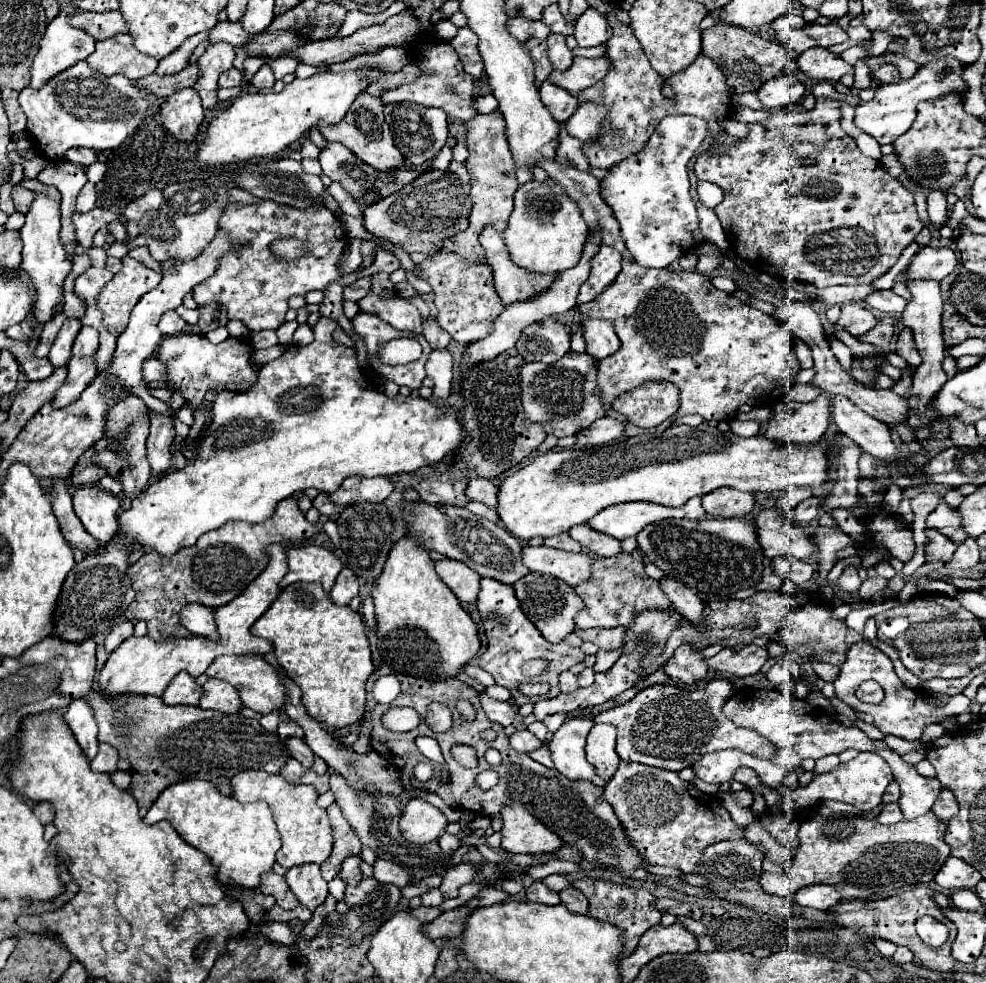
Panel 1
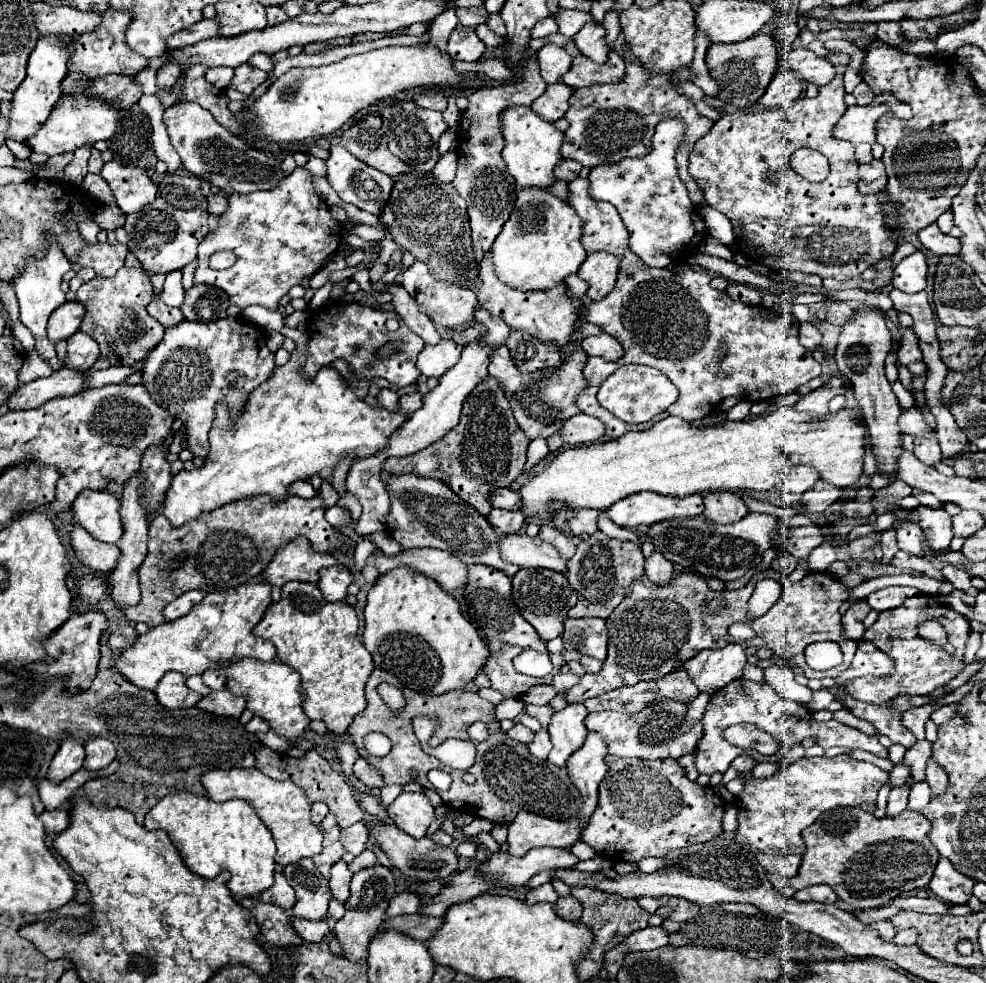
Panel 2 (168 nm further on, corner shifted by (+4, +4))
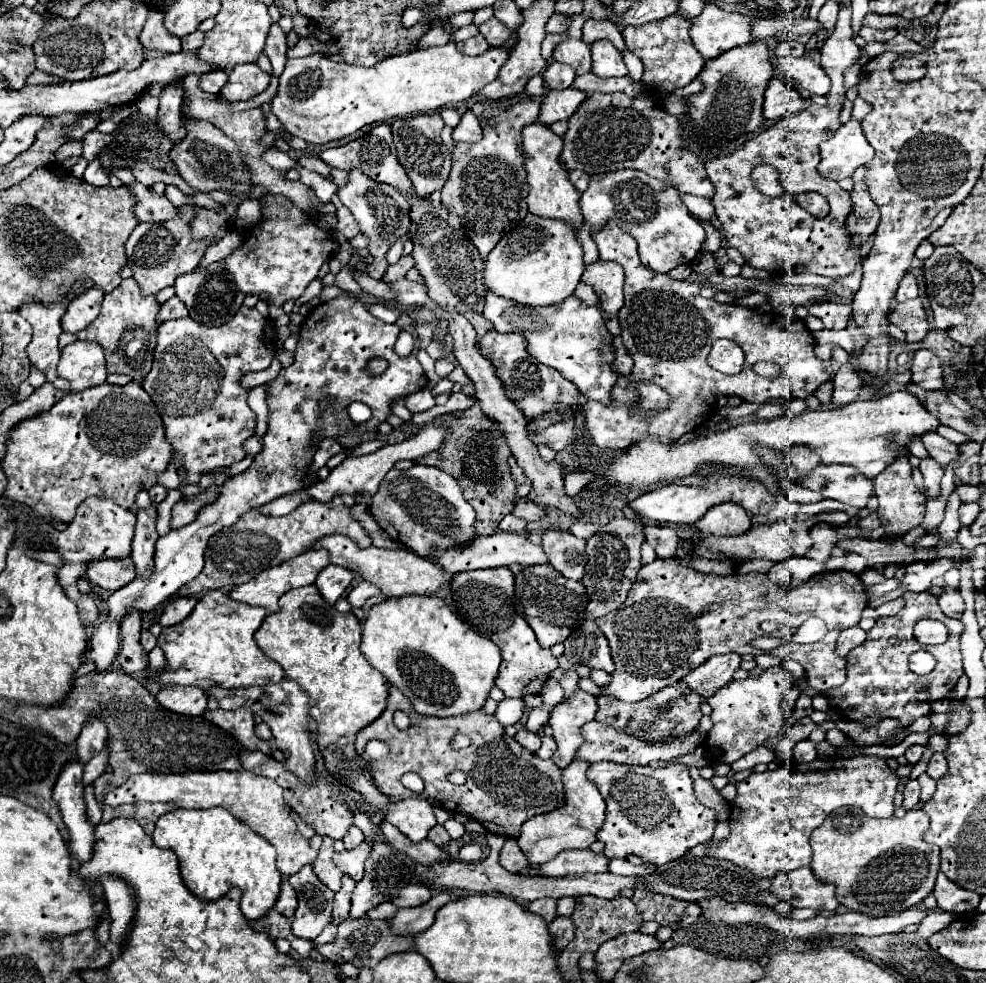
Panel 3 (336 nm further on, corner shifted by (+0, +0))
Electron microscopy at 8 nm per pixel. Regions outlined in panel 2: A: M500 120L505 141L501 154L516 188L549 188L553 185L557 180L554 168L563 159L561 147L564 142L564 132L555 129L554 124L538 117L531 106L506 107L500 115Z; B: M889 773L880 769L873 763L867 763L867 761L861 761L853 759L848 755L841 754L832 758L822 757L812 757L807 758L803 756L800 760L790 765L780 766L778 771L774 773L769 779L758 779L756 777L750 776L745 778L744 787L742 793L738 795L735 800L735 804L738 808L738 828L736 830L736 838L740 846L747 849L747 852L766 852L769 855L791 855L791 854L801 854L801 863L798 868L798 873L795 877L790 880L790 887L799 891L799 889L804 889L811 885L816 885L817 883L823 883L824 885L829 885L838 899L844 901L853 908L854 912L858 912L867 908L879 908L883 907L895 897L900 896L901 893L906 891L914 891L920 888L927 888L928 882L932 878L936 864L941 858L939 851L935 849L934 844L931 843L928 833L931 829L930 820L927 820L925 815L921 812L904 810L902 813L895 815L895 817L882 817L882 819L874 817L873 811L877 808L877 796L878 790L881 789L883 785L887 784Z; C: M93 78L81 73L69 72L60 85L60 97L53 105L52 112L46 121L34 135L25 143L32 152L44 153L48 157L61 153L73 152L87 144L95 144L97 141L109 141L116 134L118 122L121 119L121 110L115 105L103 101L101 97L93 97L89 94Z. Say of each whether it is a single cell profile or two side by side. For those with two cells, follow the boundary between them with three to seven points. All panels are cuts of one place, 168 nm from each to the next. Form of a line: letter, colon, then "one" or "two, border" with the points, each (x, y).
A: one
B: two, border (871, 813), (854, 806), (826, 809), (800, 833), (805, 847), (804, 852), (801, 854)
C: one

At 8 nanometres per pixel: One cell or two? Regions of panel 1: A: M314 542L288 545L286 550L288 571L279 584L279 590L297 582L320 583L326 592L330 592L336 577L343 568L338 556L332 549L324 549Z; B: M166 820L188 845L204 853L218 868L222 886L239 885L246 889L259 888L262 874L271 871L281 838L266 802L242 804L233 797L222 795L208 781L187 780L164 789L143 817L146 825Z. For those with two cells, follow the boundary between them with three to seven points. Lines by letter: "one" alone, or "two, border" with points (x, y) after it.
A: one
B: one

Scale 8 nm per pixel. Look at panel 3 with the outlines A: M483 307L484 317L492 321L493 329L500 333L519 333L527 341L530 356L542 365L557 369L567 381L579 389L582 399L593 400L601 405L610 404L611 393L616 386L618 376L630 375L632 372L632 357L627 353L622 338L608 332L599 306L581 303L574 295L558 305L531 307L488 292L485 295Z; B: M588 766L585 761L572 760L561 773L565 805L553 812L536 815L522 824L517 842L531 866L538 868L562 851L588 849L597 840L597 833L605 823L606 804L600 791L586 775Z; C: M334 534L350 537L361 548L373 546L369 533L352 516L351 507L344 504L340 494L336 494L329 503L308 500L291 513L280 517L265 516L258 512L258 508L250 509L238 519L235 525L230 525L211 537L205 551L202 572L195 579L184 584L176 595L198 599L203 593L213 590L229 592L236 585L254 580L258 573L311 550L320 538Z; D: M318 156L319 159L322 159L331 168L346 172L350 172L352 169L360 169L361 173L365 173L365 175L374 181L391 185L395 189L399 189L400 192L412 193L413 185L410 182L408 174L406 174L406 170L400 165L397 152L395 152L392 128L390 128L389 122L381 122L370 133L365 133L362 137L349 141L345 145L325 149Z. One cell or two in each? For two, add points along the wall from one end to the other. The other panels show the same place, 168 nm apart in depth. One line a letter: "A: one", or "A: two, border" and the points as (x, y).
A: two, border (613, 336), (611, 339), (614, 355), (612, 367), (619, 374)
B: one
C: one
D: one

